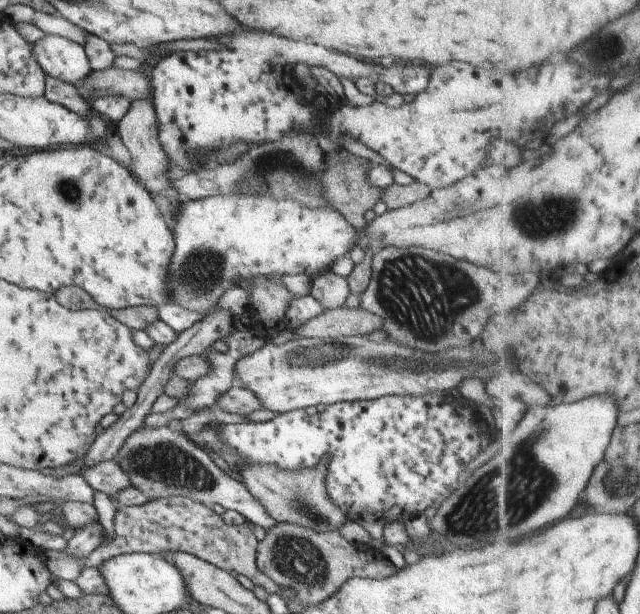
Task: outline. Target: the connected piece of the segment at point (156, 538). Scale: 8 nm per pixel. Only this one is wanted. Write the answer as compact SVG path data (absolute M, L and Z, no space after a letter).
M172 495L166 498L155 498L138 506L118 507L114 512L112 523L115 530L112 540L98 545L86 558L66 556L56 550L43 550L48 570L56 578L74 582L82 568L98 568L98 564L102 564L104 560L112 556L128 553L160 555L162 552L170 554L180 550L229 574L235 572L236 575L246 576L252 584L260 586L266 594L276 594L276 596L282 594L279 586L256 568L257 542L252 533L252 526L247 522L239 525L227 524L211 509L210 505L204 505L186 496Z

